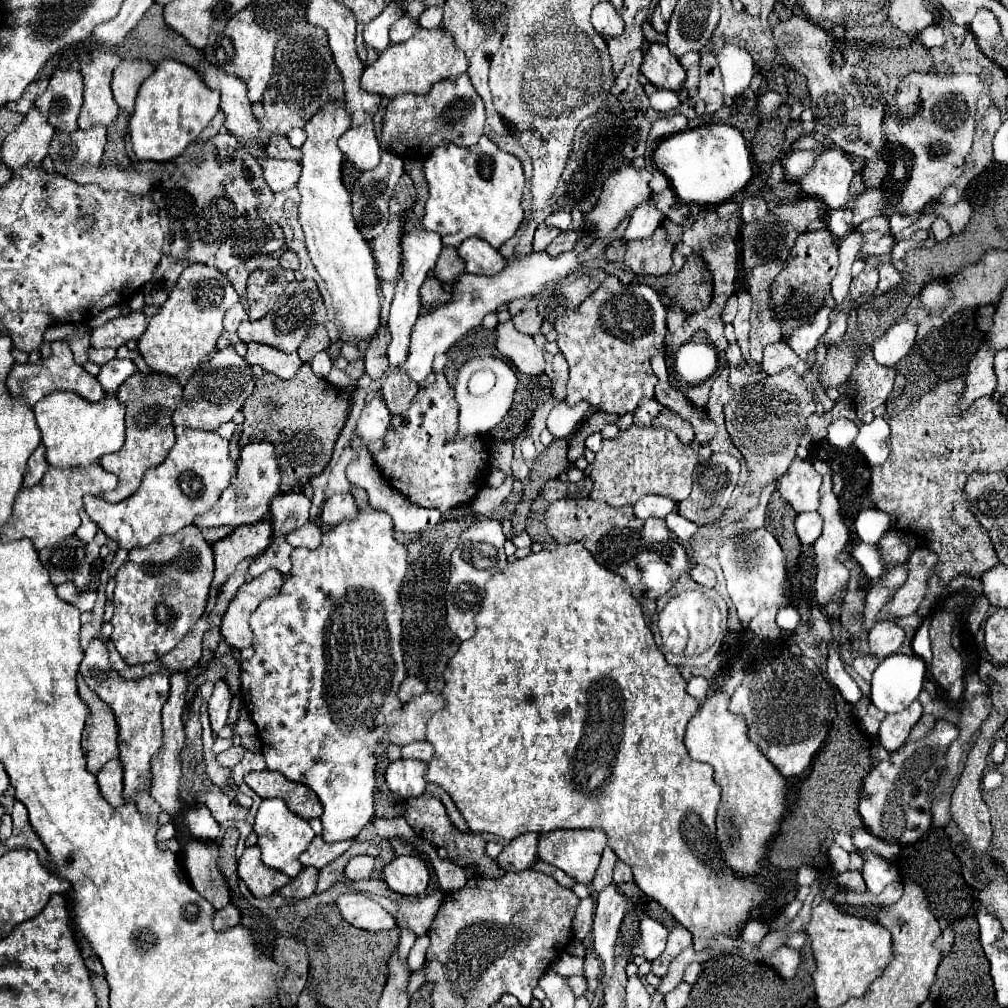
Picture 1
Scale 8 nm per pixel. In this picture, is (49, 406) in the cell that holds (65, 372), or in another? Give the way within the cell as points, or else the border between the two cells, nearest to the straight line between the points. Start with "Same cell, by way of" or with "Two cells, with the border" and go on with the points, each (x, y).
Two cells, with the border (32, 408), (40, 399), (56, 391), (74, 392), (91, 402), (101, 401), (105, 394)

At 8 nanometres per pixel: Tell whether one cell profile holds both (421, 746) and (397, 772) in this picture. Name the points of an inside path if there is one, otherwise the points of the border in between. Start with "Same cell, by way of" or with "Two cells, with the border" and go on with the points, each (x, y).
Two cells, with the border (401, 758), (405, 760), (415, 759), (419, 762), (424, 762), (428, 764)

